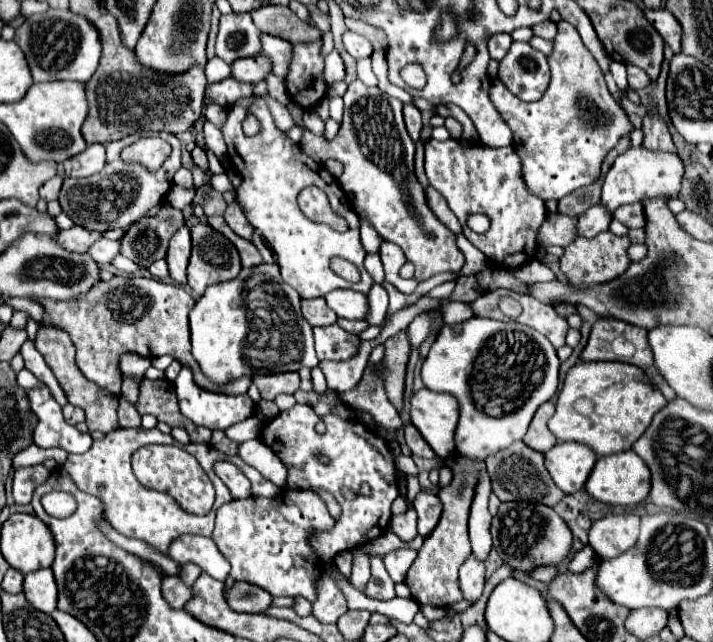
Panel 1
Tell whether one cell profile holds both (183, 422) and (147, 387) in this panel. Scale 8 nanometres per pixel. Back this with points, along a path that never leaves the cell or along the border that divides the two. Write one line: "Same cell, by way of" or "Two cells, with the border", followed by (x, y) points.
Same cell, by way of (159, 411)

